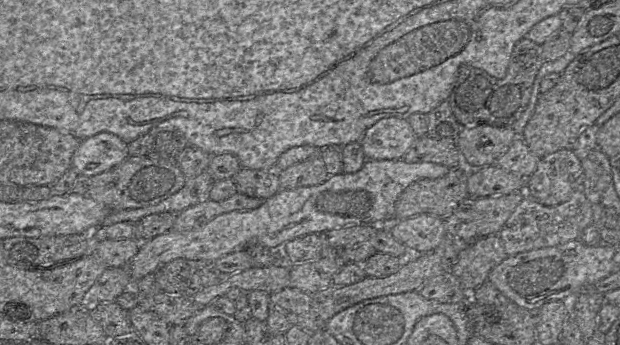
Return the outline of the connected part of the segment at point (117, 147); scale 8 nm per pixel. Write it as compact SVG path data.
M100 132L92 137L81 140L79 147L72 157L71 167L77 169L79 175L93 177L118 166L128 156L128 143L113 133Z

